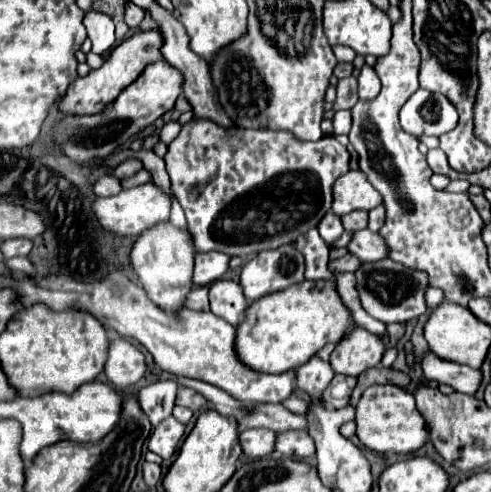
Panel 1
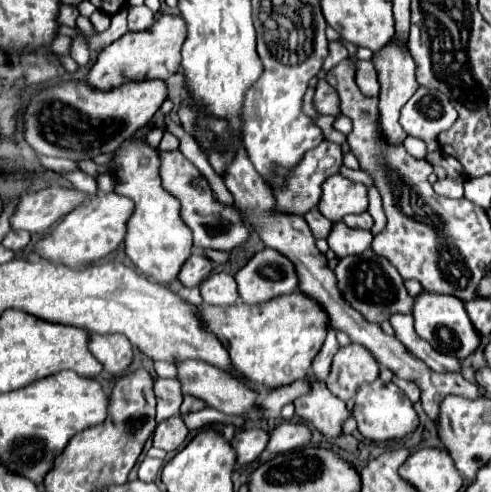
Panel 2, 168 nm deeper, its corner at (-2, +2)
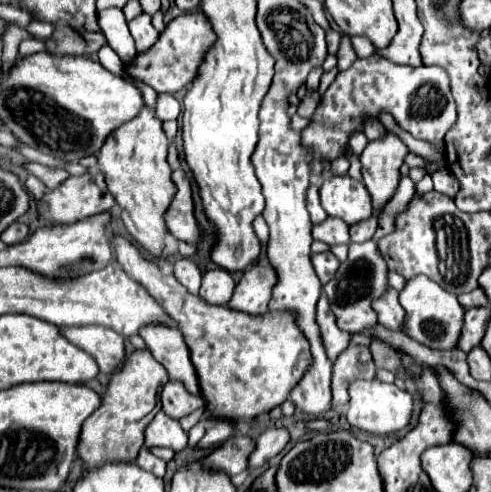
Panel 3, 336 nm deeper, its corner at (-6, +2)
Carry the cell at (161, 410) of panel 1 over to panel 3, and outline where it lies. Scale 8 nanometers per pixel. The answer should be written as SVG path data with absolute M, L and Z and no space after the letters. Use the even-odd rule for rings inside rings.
M166 382L166 386L160 392L160 402L162 410L172 418L182 418L204 404L200 396L188 394L188 390L180 386L180 382Z

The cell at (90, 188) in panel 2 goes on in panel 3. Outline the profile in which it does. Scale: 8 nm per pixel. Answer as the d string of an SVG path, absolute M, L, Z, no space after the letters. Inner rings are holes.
M28 164L24 166L28 172L32 172L34 176L38 176L46 186L48 190L56 188L58 184L62 184L66 178L68 178L68 172L62 170L62 168L50 168L50 166L42 166L42 164Z

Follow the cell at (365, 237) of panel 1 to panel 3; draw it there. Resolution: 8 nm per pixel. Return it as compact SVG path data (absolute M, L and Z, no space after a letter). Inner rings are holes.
M326 218L322 224L312 228L312 238L326 242L328 246L336 244L350 244L350 234L348 234L348 224L340 218Z

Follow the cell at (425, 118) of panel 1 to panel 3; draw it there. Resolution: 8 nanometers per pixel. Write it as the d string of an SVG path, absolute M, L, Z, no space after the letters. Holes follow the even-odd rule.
M372 54L370 58L356 60L348 70L336 76L332 86L322 96L320 110L316 110L312 116L314 122L302 130L304 146L312 146L314 150L314 172L322 172L320 158L334 160L342 156L348 146L350 132L362 128L362 118L366 114L378 116L380 110L390 112L398 126L410 132L414 138L434 146L444 144L446 132L458 118L448 86L448 76L440 66L400 66L380 58L378 54Z

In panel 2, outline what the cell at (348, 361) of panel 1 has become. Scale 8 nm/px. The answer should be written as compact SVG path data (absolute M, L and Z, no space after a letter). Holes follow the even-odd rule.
M350 344L340 348L338 354L334 356L326 384L336 398L346 402L356 394L356 388L360 384L376 380L378 372L380 366L372 358L372 354L360 344Z

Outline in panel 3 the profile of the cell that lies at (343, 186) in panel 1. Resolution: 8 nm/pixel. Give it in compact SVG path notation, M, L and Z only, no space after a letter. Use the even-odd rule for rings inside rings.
M348 174L324 180L320 186L320 202L328 216L342 218L348 224L372 216L372 198L364 182L354 180Z

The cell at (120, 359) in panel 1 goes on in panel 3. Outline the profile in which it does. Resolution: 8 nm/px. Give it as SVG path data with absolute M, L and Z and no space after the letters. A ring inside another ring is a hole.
M68 326L62 334L78 348L94 356L100 372L112 374L126 360L124 338L104 326Z

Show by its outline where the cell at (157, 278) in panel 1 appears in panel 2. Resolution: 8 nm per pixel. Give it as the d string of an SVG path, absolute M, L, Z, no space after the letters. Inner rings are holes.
M144 138L126 140L114 156L114 192L134 200L134 212L126 230L126 254L150 280L166 284L176 280L182 264L192 252L192 232L180 218L180 202L160 182L160 152Z

